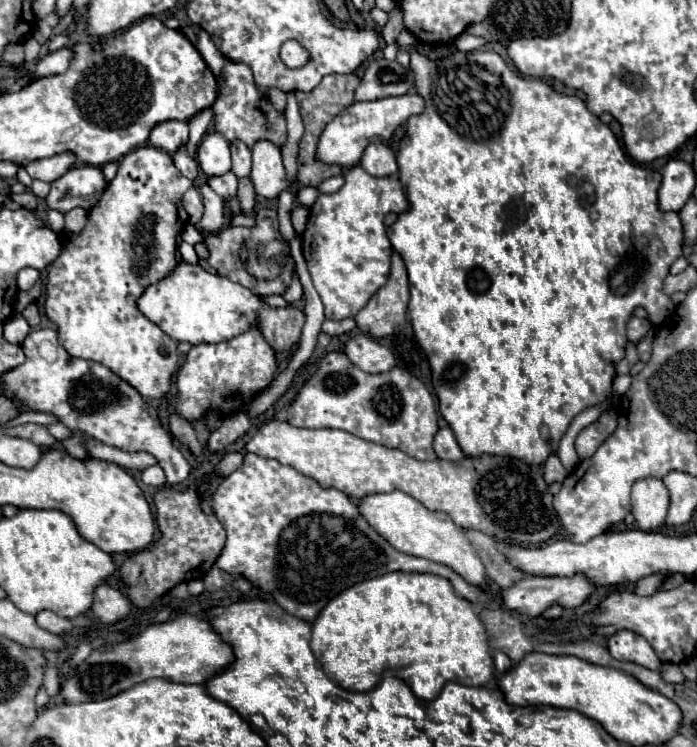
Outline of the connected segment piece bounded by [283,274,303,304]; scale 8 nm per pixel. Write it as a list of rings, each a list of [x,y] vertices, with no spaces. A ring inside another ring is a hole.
[[[295,274],[295,276],[293,276],[293,282],[291,282],[291,286],[287,288],[287,292],[283,294],[283,298],[285,298],[289,304],[295,304],[295,302],[301,300],[301,296],[303,296],[303,288],[301,288],[299,276]]]

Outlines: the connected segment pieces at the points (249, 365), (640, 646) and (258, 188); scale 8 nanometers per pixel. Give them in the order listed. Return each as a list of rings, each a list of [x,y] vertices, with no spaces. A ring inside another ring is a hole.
[[[249,324],[241,336],[227,342],[197,344],[189,350],[185,364],[177,372],[178,402],[175,412],[190,422],[201,421],[211,408],[217,408],[221,414],[233,414],[251,400],[255,390],[267,388],[275,372],[275,352],[267,344],[265,336],[261,336],[257,324]]]
[[[621,630],[621,632],[615,632],[613,636],[607,636],[607,648],[611,656],[617,660],[629,660],[649,670],[661,668],[661,660],[655,656],[649,642],[643,636],[637,636],[629,630]]]
[[[257,140],[251,152],[253,152],[253,168],[249,178],[253,180],[255,192],[269,200],[279,196],[281,190],[289,186],[279,146],[275,146],[269,140]]]

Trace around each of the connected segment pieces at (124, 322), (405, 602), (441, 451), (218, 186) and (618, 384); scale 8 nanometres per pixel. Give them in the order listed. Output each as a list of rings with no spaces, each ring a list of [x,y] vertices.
[[[139,146],[135,150],[131,150],[129,154],[125,154],[121,160],[119,160],[119,170],[117,170],[117,176],[109,182],[107,190],[103,192],[101,200],[97,202],[97,206],[89,212],[87,216],[87,226],[83,228],[83,232],[79,236],[67,236],[67,240],[63,242],[63,252],[61,256],[51,264],[49,268],[49,276],[47,276],[47,302],[45,302],[45,312],[47,316],[57,324],[57,332],[59,332],[59,342],[61,346],[75,358],[85,358],[85,360],[93,360],[93,362],[101,362],[103,366],[111,368],[117,376],[121,376],[123,380],[127,380],[133,388],[137,388],[137,392],[143,396],[143,398],[163,398],[169,390],[171,390],[171,378],[173,374],[177,372],[179,368],[179,352],[177,352],[177,340],[169,338],[157,324],[153,324],[151,320],[147,320],[139,310],[137,310],[137,304],[135,300],[141,296],[141,292],[149,286],[149,284],[155,284],[157,280],[165,278],[177,264],[177,234],[183,230],[183,226],[187,224],[187,212],[183,210],[183,194],[187,188],[191,188],[191,180],[187,180],[185,176],[181,176],[181,172],[173,166],[173,160],[171,160],[171,154],[165,152],[163,148],[155,148],[155,146]]]
[[[389,572],[353,584],[319,612],[313,622],[311,650],[329,678],[341,688],[353,692],[371,690],[385,670],[393,670],[401,680],[405,680],[421,700],[435,700],[447,682],[483,686],[493,678],[493,658],[479,616],[473,612],[471,602],[457,596],[451,582],[437,574]]]
[[[449,426],[439,428],[437,436],[433,438],[433,450],[435,450],[437,458],[443,458],[443,460],[461,460],[463,458],[463,452]]]
[[[225,172],[225,176],[211,176],[207,180],[207,184],[219,194],[223,196],[225,200],[235,196],[235,190],[237,190],[237,176],[233,176],[233,172]]]
[[[621,374],[621,376],[615,376],[615,382],[613,382],[613,392],[623,396],[627,392],[627,388],[631,386],[631,374]]]

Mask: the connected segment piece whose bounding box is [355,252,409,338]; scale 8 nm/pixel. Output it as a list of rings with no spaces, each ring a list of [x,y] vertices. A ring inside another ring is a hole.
[[[393,252],[391,256],[391,274],[367,306],[355,316],[357,328],[373,338],[383,338],[399,332],[405,324],[409,302],[409,278],[403,264],[403,258]]]

